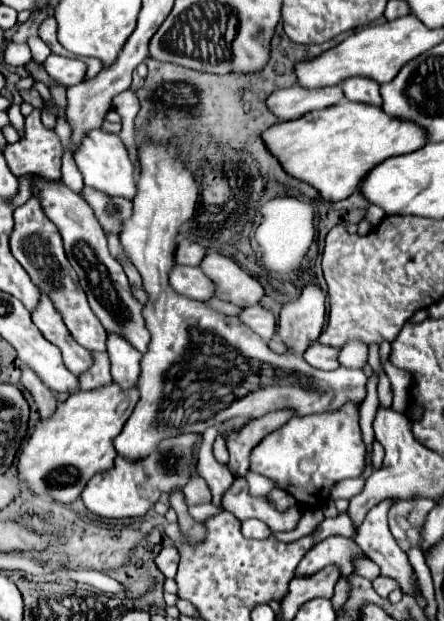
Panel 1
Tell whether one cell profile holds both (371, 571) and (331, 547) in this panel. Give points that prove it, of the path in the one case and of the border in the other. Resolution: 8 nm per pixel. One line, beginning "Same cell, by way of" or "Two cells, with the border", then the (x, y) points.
Two cells, with the border (353, 573), (354, 558), (363, 555)

